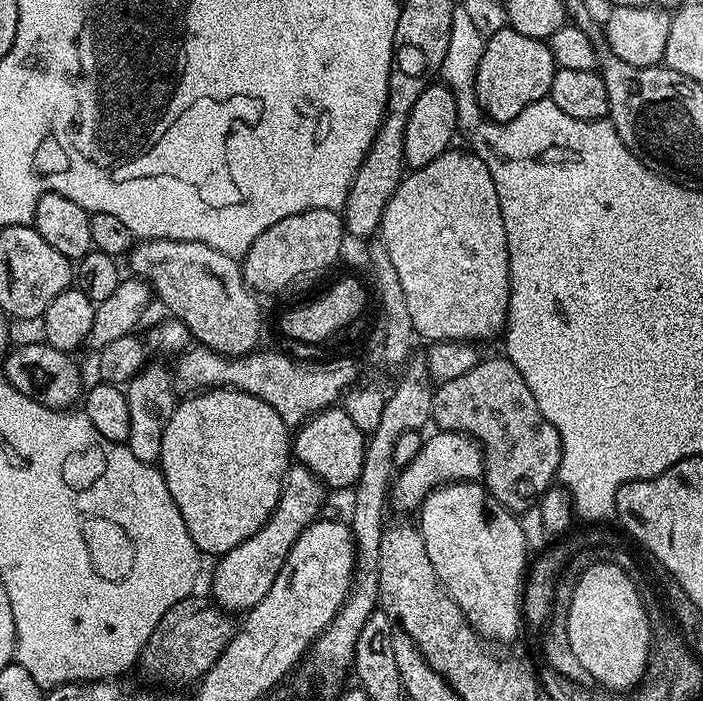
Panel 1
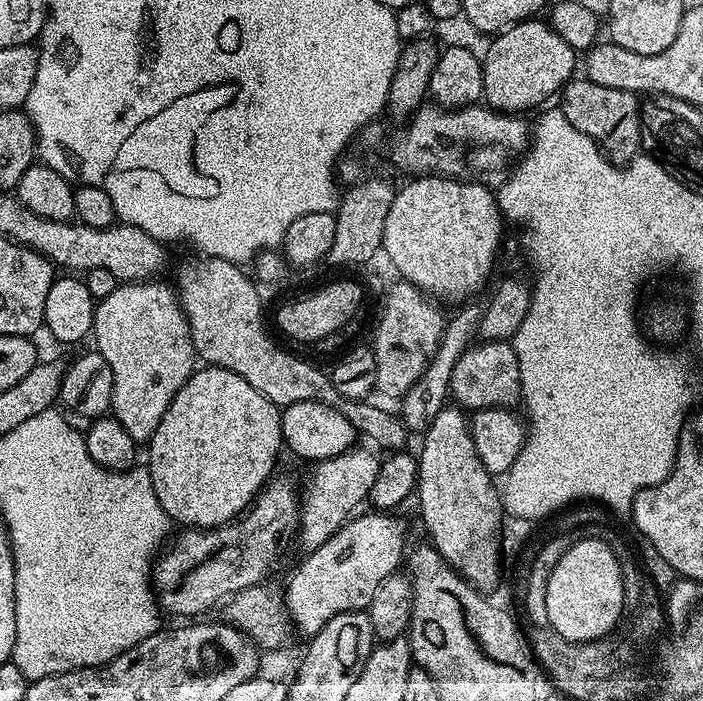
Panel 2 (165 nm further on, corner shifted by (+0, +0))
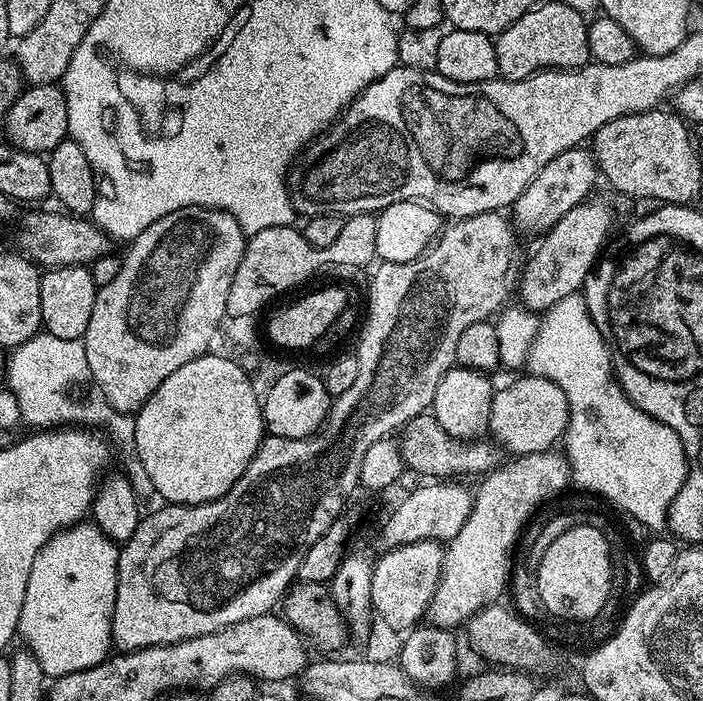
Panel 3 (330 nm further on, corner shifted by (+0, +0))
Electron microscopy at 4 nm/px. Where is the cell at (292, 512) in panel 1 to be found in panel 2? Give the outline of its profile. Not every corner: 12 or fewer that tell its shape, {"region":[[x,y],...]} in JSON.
{"region":[[353,446],[319,461],[298,537],[322,546],[372,495],[381,457]]}

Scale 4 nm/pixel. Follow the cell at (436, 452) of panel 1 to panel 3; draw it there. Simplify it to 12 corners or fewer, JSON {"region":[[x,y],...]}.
{"region":[[523,374],[492,397],[495,441],[516,456],[555,449],[566,394]]}

